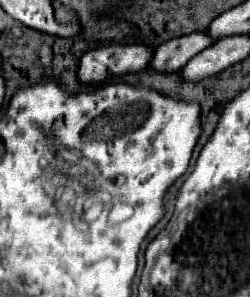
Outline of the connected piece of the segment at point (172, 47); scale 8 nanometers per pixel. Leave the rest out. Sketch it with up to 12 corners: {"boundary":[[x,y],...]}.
{"boundary":[[207,31],[171,39],[155,49],[151,67],[179,71],[217,43]]}

